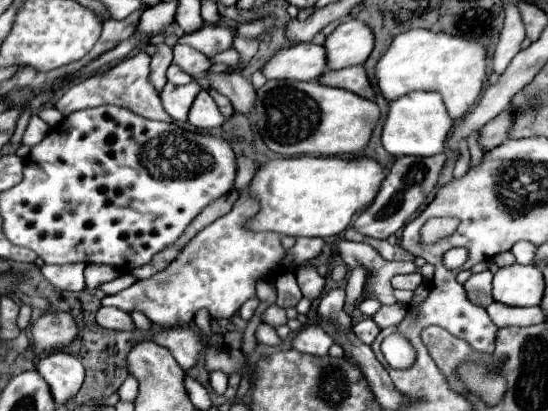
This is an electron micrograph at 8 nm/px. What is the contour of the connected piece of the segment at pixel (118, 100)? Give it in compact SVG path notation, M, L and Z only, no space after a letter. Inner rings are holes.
M137 52L129 58L125 58L123 62L119 62L117 66L111 66L105 72L93 74L85 80L81 80L79 84L69 86L61 98L55 100L55 108L59 106L59 112L63 116L69 116L75 110L83 110L83 108L93 108L93 106L101 106L101 104L115 104L115 106L125 106L131 112L149 118L149 120L165 120L165 122L173 122L171 116L161 108L161 100L159 100L159 92L155 90L155 86L149 82L149 74L151 74L151 56L145 52Z

